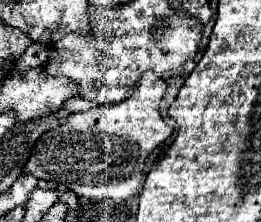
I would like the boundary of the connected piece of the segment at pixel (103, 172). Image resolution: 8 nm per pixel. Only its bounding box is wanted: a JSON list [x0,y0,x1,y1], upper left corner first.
[25,70,173,202]

